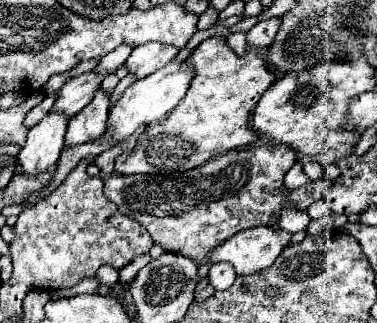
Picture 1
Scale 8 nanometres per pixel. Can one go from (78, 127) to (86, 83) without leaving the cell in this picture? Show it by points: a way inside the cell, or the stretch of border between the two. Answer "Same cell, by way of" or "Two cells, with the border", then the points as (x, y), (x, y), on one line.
Two cells, with the border (69, 118), (74, 117), (76, 113), (79, 113), (86, 105), (89, 105), (98, 89), (101, 88)

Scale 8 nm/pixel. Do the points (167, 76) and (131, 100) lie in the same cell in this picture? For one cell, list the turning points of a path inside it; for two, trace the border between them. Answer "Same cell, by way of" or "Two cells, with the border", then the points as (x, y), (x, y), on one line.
Same cell, by way of (151, 97)

